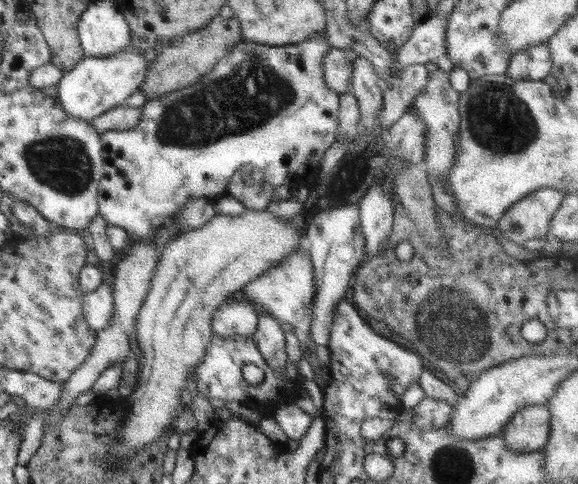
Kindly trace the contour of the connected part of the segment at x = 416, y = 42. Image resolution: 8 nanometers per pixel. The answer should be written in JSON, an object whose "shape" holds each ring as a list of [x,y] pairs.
{"shape":[[[429,16],[425,21],[418,22],[397,53],[393,70],[397,76],[403,68],[412,64],[434,62],[438,68],[449,73],[453,68],[447,48],[445,48],[445,29],[447,29],[447,16]]]}

